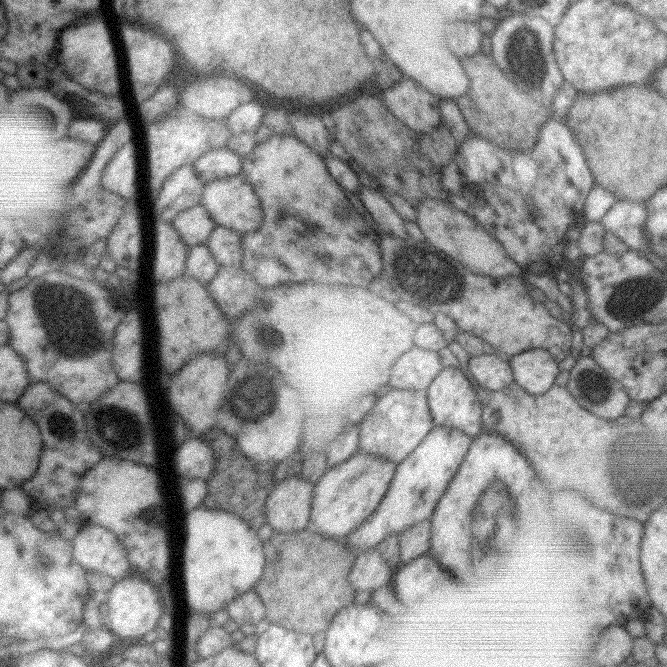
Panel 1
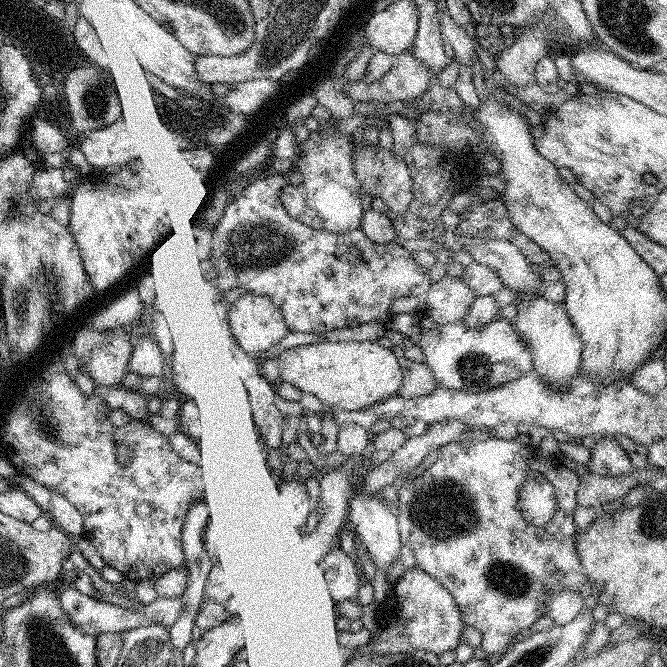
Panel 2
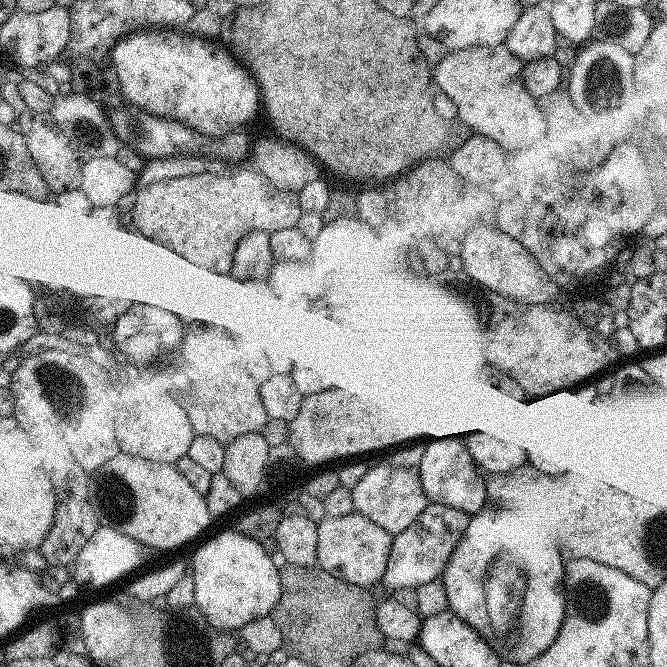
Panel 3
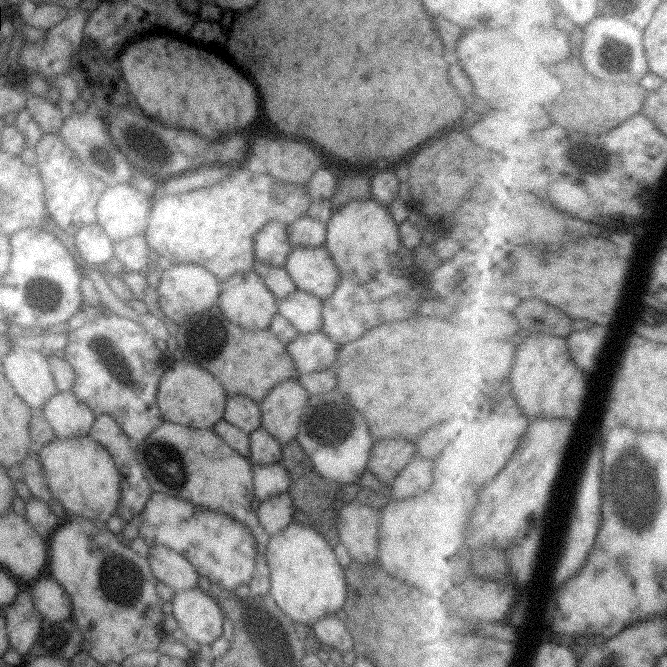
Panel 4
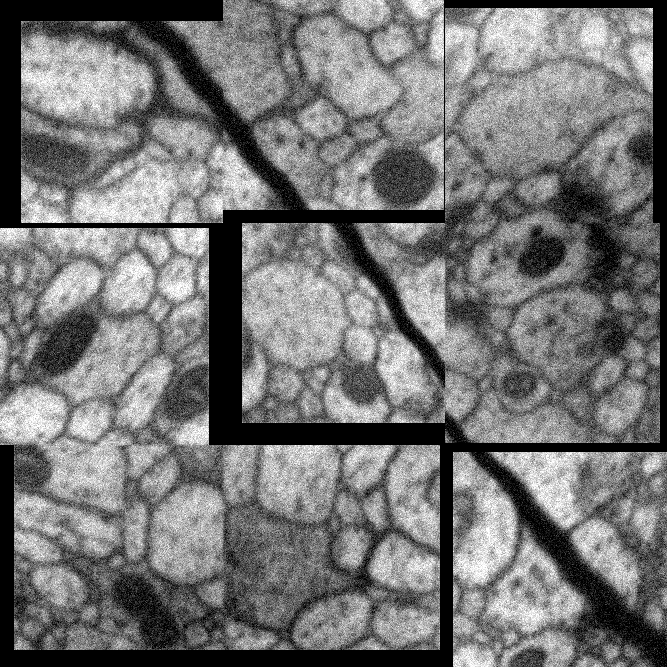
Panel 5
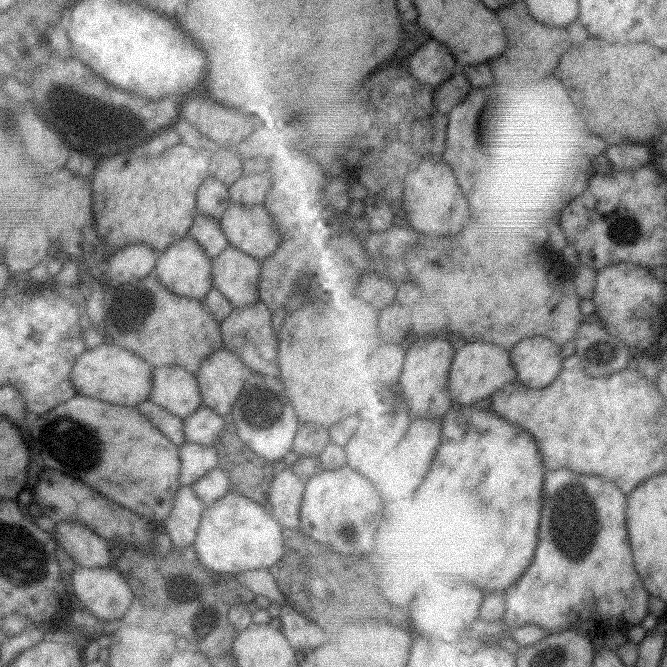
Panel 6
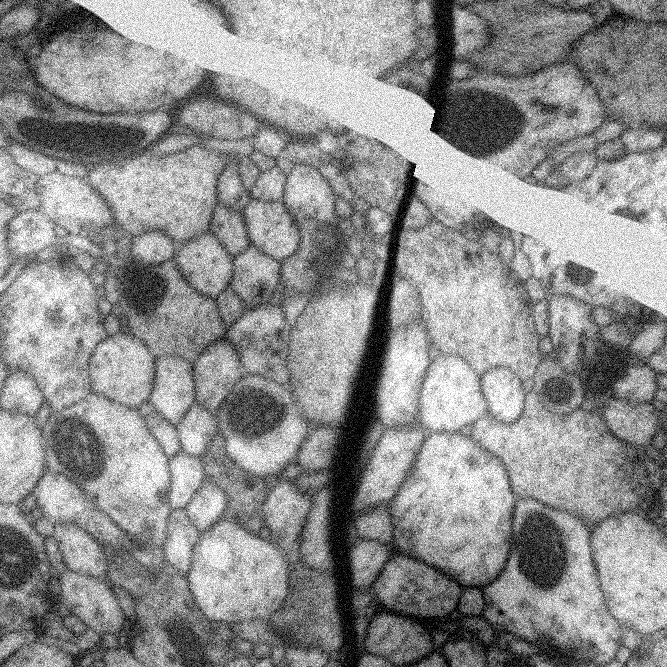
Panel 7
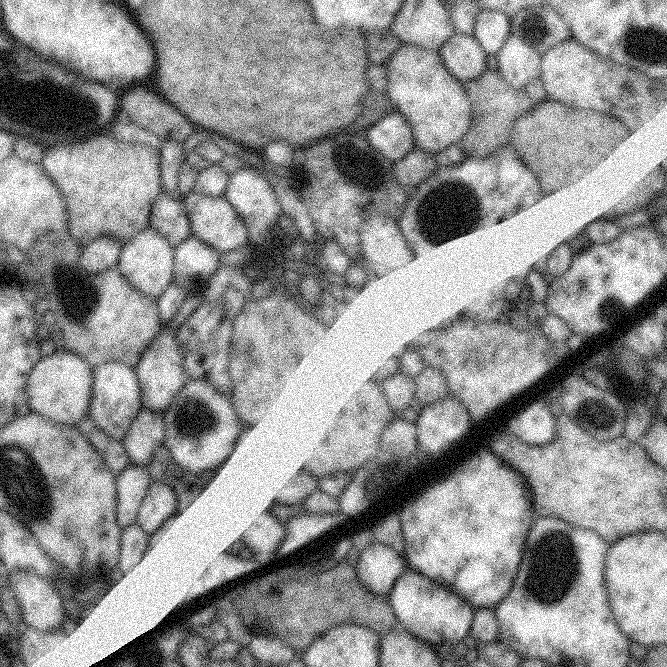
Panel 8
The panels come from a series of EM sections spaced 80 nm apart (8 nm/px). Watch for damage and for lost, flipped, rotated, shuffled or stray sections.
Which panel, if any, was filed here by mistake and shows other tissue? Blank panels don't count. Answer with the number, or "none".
2

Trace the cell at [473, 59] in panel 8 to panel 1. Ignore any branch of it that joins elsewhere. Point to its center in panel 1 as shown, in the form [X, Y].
[462, 40]

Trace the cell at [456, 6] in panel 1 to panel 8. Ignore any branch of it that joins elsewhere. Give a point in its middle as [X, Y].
[423, 21]

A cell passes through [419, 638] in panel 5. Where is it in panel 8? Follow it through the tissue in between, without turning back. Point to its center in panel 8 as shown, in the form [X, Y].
[419, 666]

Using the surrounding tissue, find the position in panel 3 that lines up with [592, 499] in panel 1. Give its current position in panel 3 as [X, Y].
[611, 567]

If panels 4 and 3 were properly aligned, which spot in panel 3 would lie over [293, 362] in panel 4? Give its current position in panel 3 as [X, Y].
[261, 404]

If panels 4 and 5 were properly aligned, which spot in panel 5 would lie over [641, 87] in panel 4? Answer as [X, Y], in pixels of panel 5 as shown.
[467, 96]

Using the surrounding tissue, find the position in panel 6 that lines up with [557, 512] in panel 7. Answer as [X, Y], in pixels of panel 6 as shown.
[593, 476]

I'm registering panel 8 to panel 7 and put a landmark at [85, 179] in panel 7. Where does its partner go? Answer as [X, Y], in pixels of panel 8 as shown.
[42, 168]

